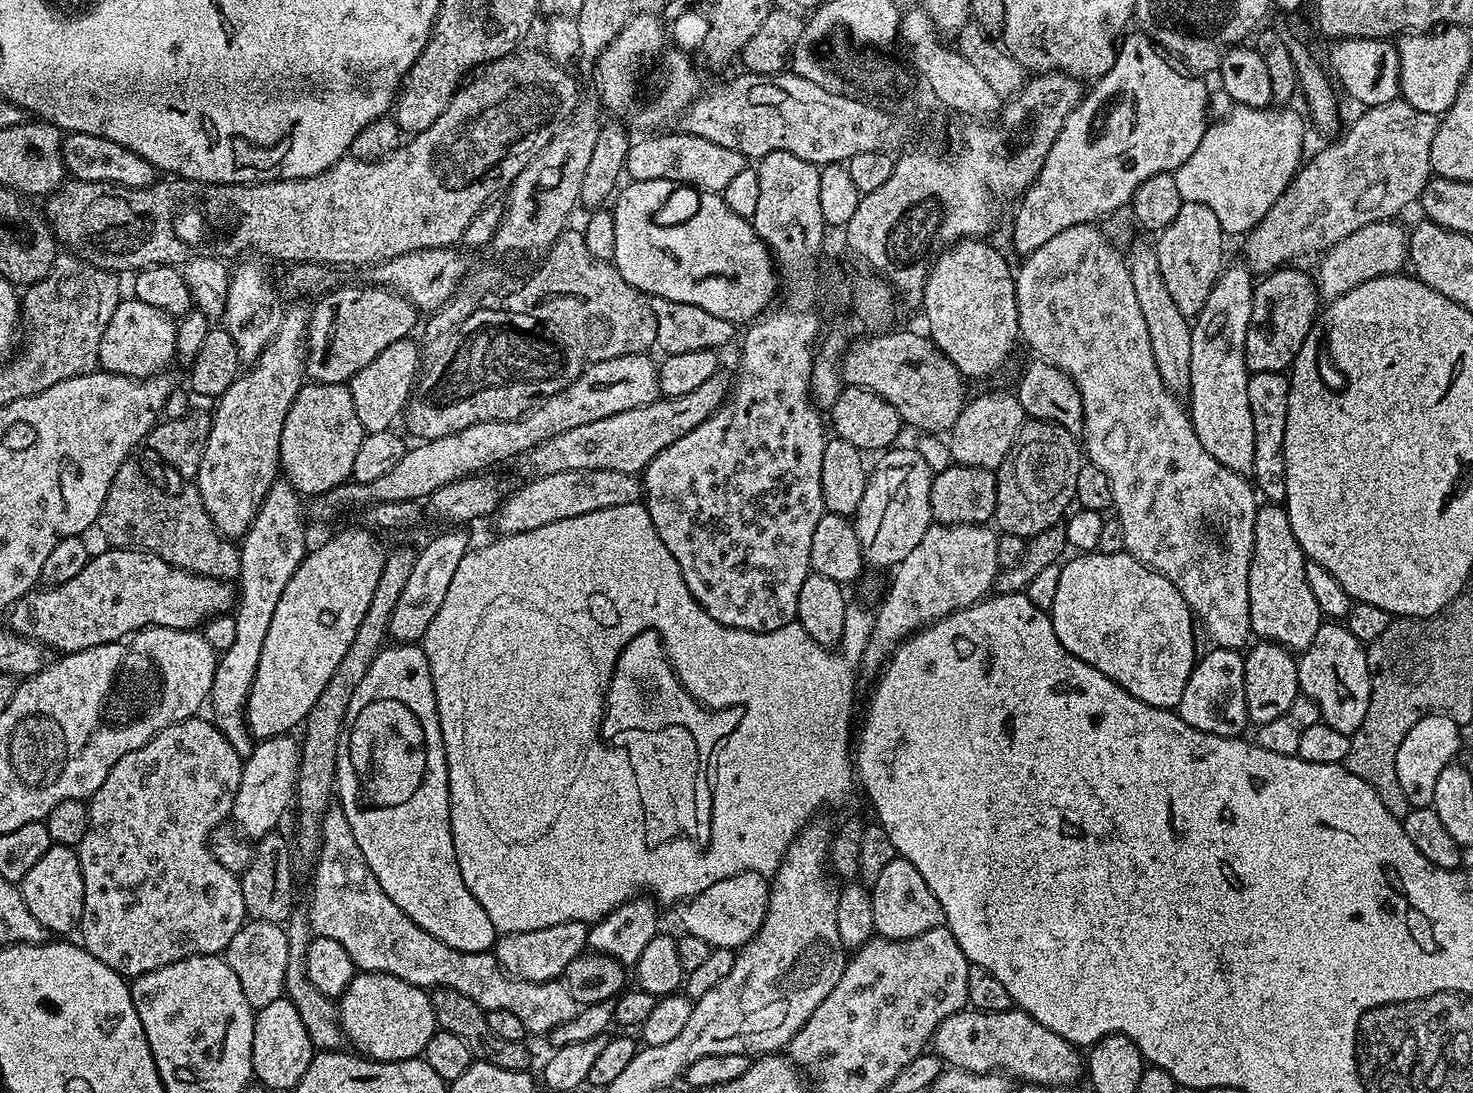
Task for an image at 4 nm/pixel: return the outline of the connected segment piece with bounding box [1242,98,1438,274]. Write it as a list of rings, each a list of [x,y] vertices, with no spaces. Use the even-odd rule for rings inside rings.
[[[1403,98],[1391,100],[1382,106],[1364,108],[1361,113],[1348,129],[1344,128],[1342,134],[1332,140],[1333,144],[1326,145],[1312,161],[1308,160],[1300,168],[1265,217],[1243,237],[1243,259],[1253,273],[1274,272],[1277,268],[1295,261],[1292,259],[1303,252],[1323,253],[1342,238],[1354,234],[1354,230],[1362,230],[1362,226],[1370,226],[1383,220],[1395,221],[1396,215],[1403,208],[1419,201],[1422,190],[1433,175],[1430,166],[1430,142],[1434,142],[1438,127],[1437,117],[1410,106]]]

